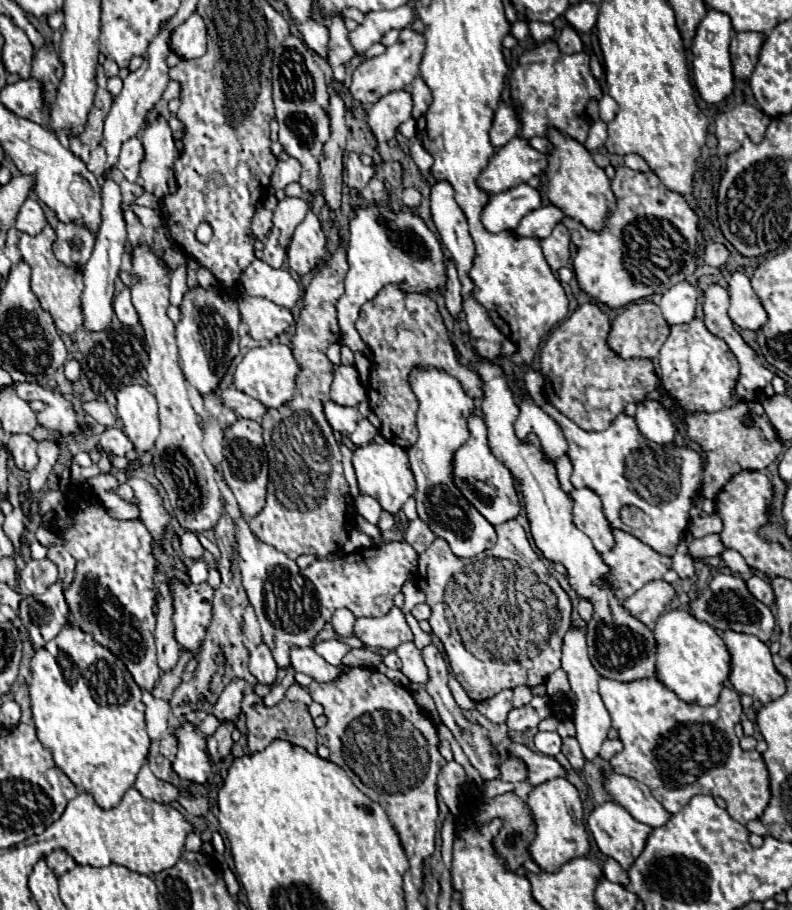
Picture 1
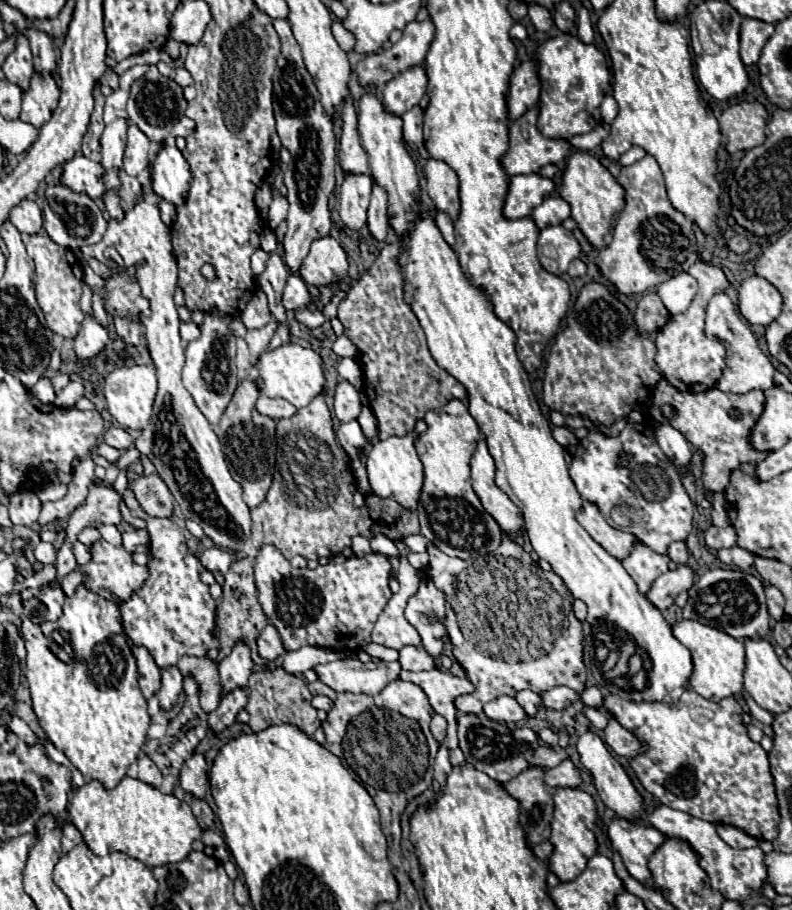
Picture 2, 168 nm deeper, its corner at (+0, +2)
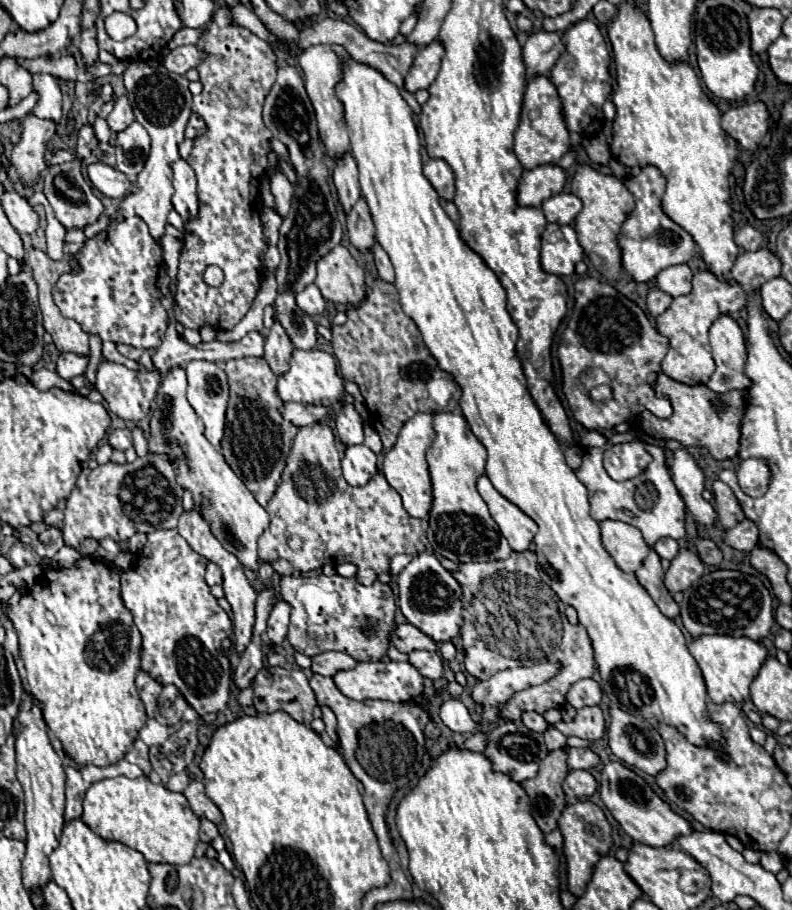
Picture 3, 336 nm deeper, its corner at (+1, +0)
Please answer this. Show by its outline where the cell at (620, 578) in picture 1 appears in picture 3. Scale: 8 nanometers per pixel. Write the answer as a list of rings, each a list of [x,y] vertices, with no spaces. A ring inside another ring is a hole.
[[[649,552],[649,556],[643,560],[641,568],[635,572],[639,584],[649,592],[649,596],[653,598],[653,602],[657,604],[657,608],[661,608],[661,612],[669,618],[675,618],[679,614],[679,606],[677,602],[671,598],[671,594],[667,592],[667,588],[663,586],[663,568],[659,562],[657,552]]]

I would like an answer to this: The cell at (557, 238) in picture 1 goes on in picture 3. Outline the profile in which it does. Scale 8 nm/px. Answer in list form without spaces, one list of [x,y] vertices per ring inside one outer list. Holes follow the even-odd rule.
[[[547,224],[541,238],[541,266],[555,276],[569,276],[583,258],[583,248],[571,226]]]

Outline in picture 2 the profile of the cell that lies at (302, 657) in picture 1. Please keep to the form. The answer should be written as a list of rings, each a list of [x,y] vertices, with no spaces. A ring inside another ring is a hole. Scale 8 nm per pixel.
[[[358,658],[334,660],[328,664],[320,664],[314,668],[318,678],[328,684],[336,692],[352,692],[352,694],[380,694],[386,684],[398,680],[400,662],[362,662]]]

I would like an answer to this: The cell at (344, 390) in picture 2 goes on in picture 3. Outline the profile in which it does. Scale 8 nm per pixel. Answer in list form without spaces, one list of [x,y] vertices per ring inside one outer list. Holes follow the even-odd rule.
[[[345,402],[345,404],[341,404],[341,408],[337,408],[335,428],[345,446],[363,442],[363,422],[353,404]]]

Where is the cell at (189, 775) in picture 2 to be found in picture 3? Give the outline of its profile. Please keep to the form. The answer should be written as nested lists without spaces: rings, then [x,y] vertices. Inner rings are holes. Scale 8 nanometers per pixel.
[[[191,782],[191,784],[185,788],[183,796],[189,800],[191,810],[193,810],[199,818],[207,818],[207,820],[211,820],[211,822],[215,822],[215,824],[221,822],[221,812],[219,812],[219,808],[207,798],[203,784]]]

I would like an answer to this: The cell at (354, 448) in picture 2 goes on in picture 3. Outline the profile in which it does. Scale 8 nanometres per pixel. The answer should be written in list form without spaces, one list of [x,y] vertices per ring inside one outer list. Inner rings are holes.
[[[365,444],[347,446],[343,456],[343,476],[351,486],[363,486],[377,472],[377,456]]]

